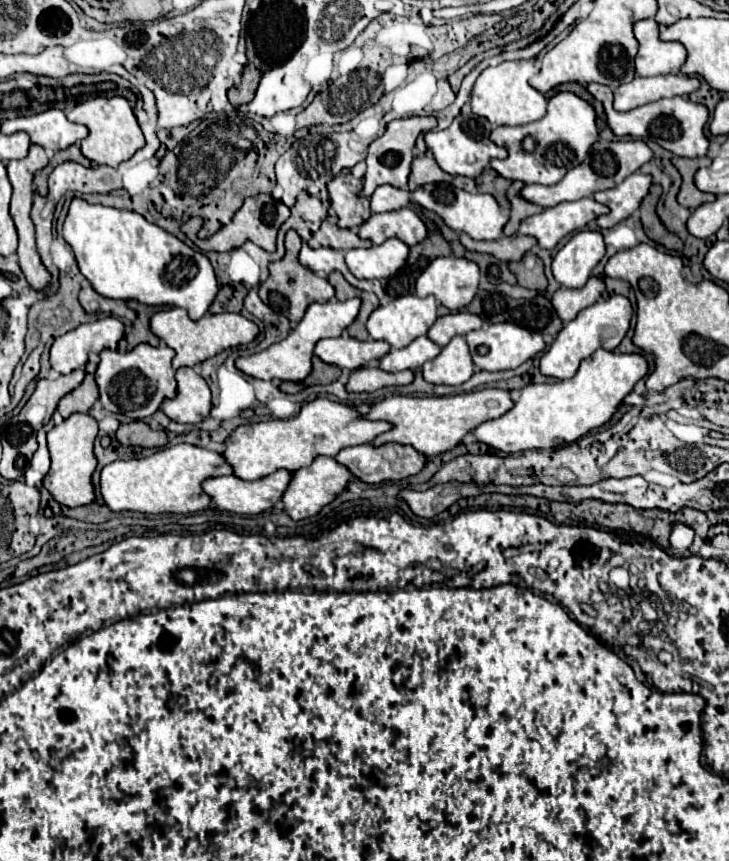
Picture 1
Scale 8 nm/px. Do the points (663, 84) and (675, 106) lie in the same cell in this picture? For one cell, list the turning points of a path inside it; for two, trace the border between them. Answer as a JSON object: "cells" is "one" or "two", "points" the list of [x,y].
{"cells":"two","points":[[613,90],[613,106],[619,112],[631,111],[636,109],[636,107],[641,107],[660,99],[677,96],[689,97]]}

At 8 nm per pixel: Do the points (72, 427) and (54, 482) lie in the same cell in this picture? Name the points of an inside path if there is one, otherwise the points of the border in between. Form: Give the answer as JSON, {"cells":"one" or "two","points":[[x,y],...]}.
{"cells":"one","points":[[66,457]]}

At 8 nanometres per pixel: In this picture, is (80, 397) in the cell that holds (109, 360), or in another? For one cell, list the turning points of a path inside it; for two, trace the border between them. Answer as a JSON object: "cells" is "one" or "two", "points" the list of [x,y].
{"cells":"two","points":[[99,354],[99,365],[95,372],[95,380],[97,386],[99,387],[99,400]]}

